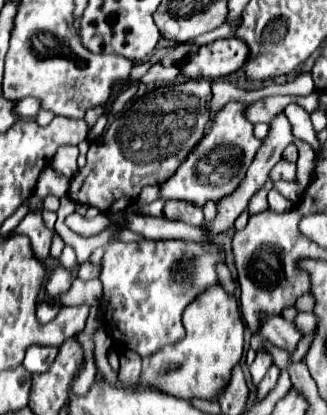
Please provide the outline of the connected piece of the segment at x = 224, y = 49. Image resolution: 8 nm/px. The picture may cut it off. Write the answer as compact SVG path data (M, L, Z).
M237 37L217 39L197 49L197 53L183 59L183 69L179 65L179 75L187 79L221 79L243 67L247 59L247 45Z

